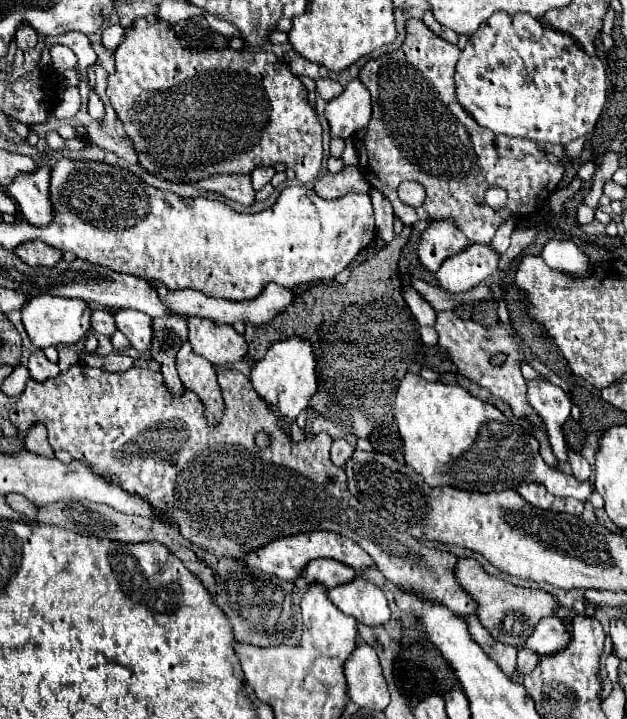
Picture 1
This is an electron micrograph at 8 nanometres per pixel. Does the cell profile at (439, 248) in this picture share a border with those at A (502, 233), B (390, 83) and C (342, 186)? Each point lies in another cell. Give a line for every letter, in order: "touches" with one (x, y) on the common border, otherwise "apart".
A: apart
B: touches (455, 226)
C: apart

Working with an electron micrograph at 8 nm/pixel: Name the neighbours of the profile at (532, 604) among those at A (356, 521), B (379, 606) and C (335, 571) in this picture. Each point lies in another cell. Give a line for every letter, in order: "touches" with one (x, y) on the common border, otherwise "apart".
A: touches (463, 589)
B: apart
C: apart

